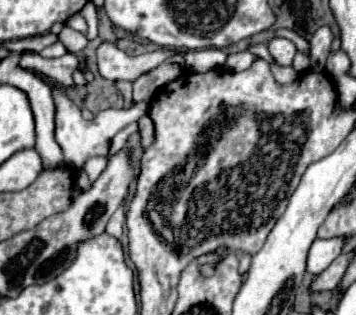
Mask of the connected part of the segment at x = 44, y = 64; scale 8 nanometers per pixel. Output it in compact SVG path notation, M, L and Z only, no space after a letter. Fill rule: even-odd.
M34 53L34 55L22 55L18 65L22 69L36 69L38 73L60 81L62 85L74 85L72 71L78 67L78 59L74 53L66 53L64 57L58 59L44 59L38 53Z

